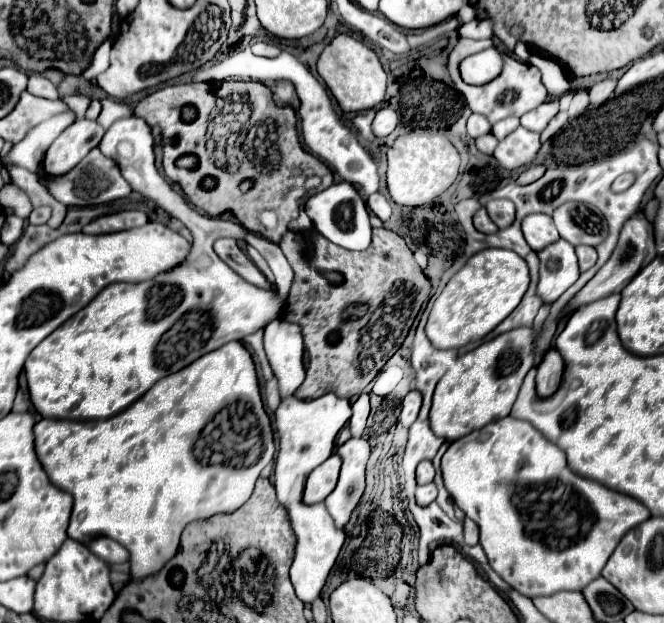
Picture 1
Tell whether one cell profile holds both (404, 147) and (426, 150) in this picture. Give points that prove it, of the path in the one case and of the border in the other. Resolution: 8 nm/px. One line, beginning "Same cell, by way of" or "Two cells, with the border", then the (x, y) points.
Same cell, by way of (415, 147)

